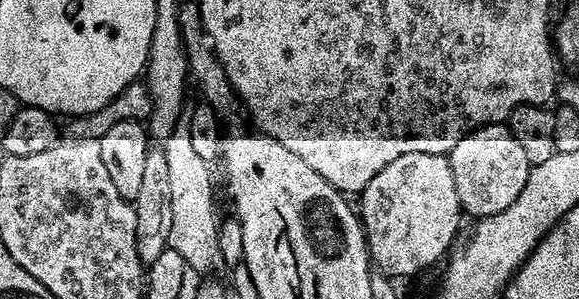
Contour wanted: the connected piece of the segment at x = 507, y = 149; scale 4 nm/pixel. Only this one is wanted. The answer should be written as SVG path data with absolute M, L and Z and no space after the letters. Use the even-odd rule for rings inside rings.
M488 124L477 128L452 152L450 157L454 170L454 186L458 186L458 198L461 209L475 218L502 214L502 210L510 210L522 190L526 190L526 182L530 178L533 167L530 158L526 158L526 150L522 150L518 138L514 138L512 129L504 124Z

